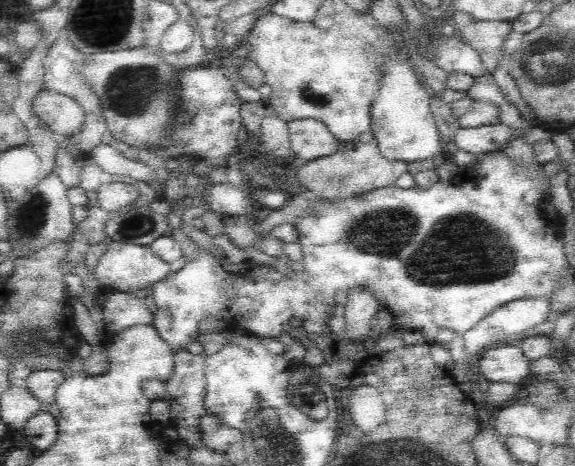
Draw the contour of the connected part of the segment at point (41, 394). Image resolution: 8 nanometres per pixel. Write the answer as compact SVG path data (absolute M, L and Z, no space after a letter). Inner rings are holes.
M40 369L32 373L26 381L26 387L30 395L40 401L40 405L46 409L48 405L56 403L56 391L66 381L66 371L52 371L52 369Z

